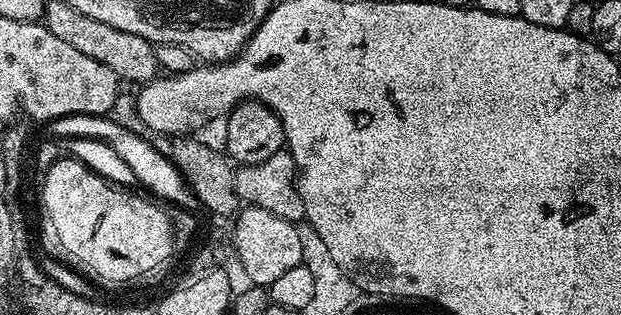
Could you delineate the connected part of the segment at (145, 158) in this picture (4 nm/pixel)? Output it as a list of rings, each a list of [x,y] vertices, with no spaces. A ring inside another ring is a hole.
[[[68,115],[67,117],[57,117],[56,120],[49,122],[48,129],[51,129],[55,138],[86,138],[88,140],[102,141],[106,145],[110,145],[116,151],[116,155],[120,155],[120,159],[124,159],[124,163],[128,163],[128,167],[132,167],[132,175],[135,182],[146,189],[151,189],[155,193],[155,198],[161,199],[166,203],[183,205],[191,211],[199,208],[198,196],[190,190],[190,186],[182,180],[174,162],[170,160],[165,152],[162,153],[158,149],[153,149],[148,142],[142,137],[137,137],[130,129],[125,129],[122,125],[117,125],[114,121],[109,121],[109,116],[89,117],[88,115]]]

